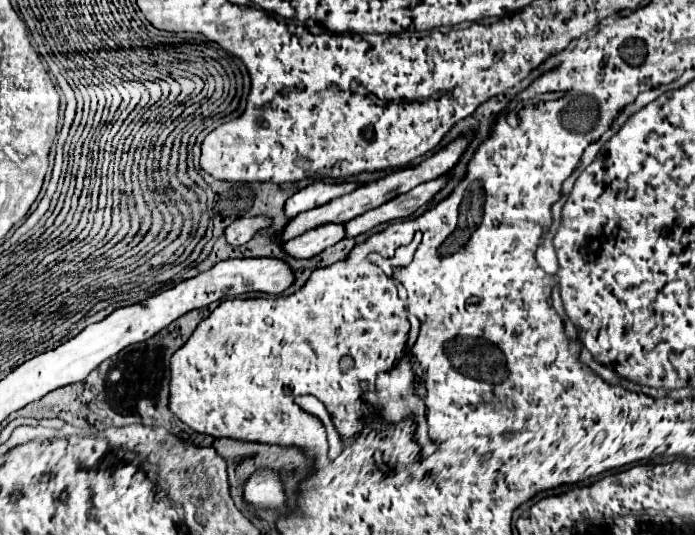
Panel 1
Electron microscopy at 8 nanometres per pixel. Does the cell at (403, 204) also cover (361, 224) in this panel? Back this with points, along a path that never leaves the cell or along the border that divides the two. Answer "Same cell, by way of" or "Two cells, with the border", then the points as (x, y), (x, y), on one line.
Same cell, by way of (382, 217)

